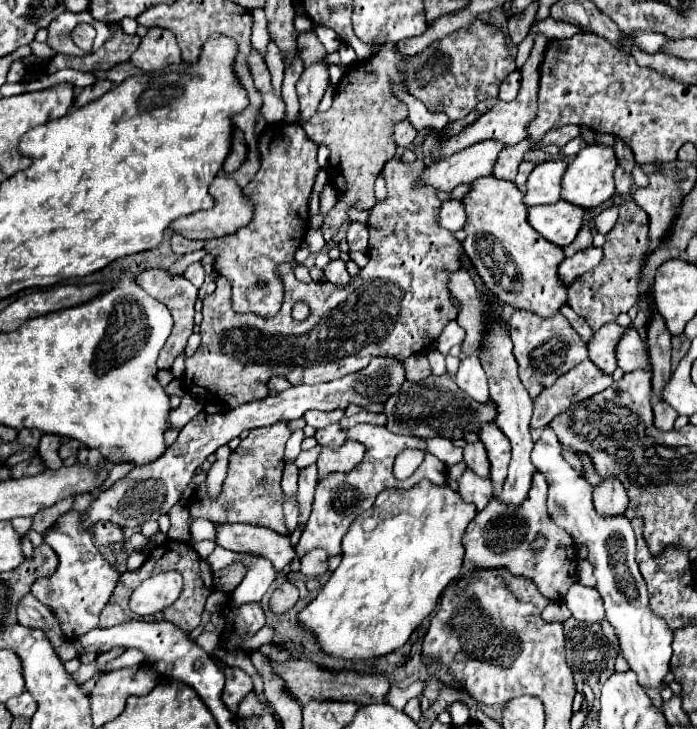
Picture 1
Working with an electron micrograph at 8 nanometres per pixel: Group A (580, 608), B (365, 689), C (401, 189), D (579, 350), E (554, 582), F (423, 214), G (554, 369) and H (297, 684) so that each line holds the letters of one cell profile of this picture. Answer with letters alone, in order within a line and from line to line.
A
B H
C F
D G
E

